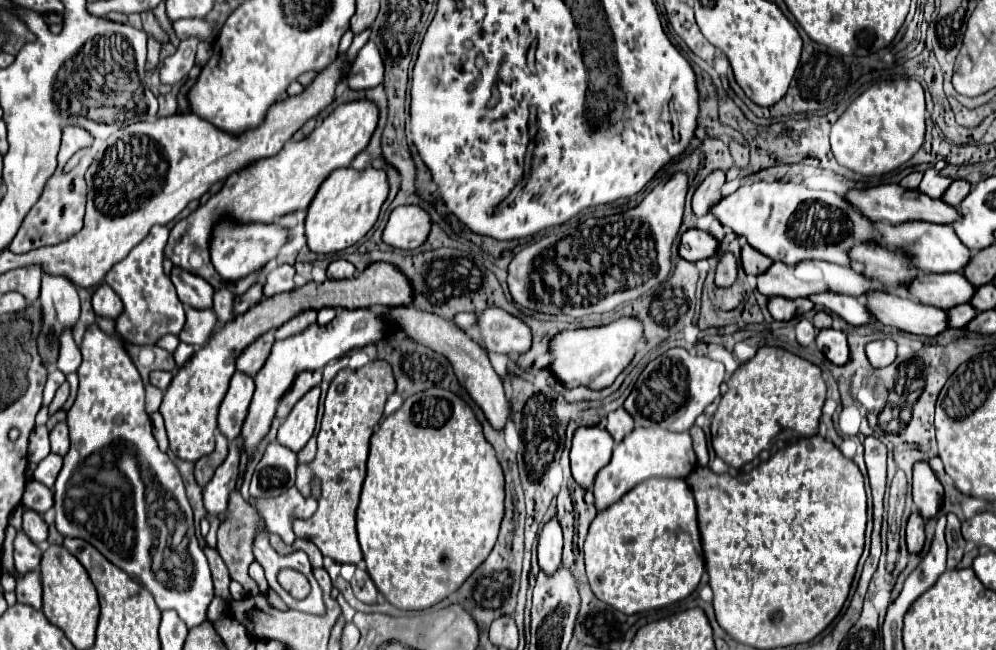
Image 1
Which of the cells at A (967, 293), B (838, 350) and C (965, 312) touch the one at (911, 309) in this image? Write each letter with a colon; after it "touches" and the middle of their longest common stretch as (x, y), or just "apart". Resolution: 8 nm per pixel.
A: touches (925, 303)
B: apart
C: touches (947, 318)

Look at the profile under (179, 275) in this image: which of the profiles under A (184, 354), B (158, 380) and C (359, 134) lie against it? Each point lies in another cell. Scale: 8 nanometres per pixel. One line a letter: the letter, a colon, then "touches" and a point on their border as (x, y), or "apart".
A: apart
B: apart
C: touches (196, 275)

